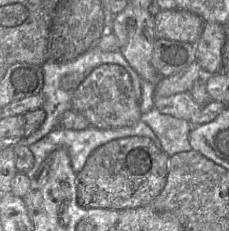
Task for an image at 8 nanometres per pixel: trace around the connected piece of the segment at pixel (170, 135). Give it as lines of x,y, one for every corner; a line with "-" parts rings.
155,107
142,114
141,120
153,130
160,141
160,147
169,156
192,150
189,143
191,122
162,114

